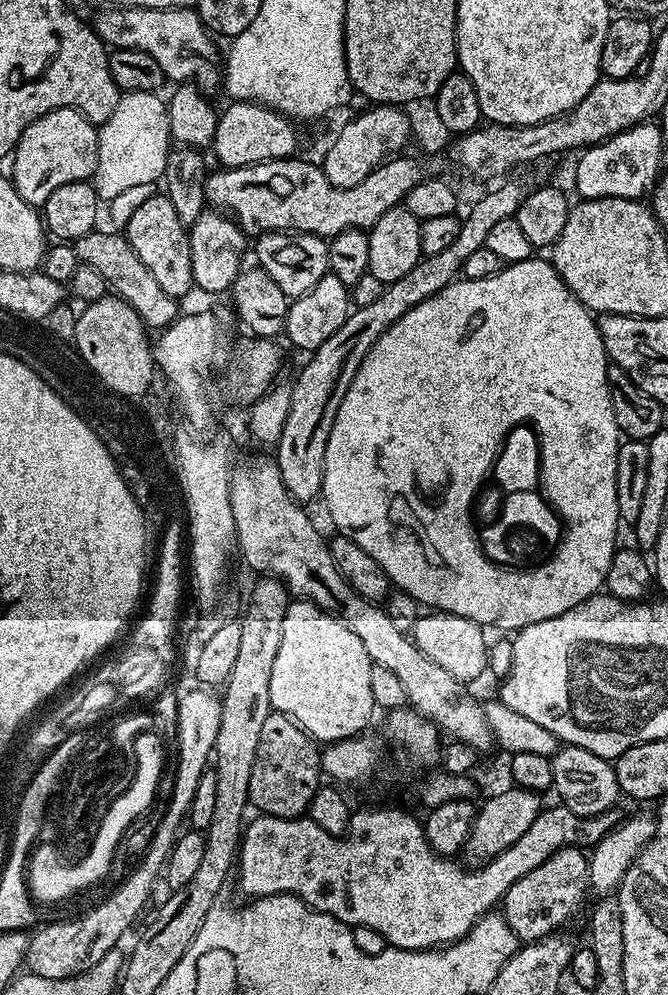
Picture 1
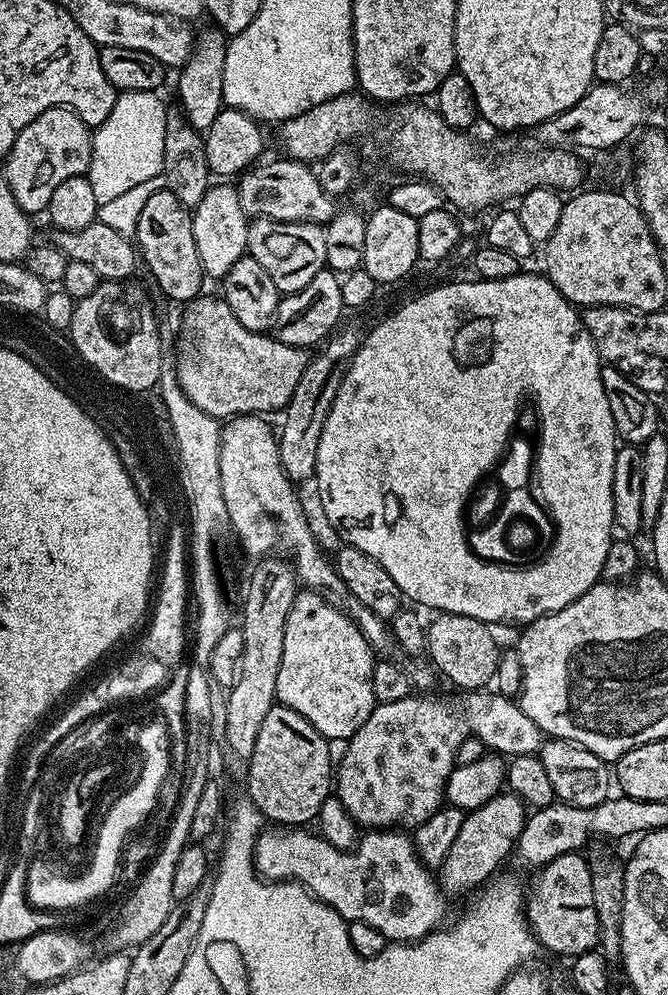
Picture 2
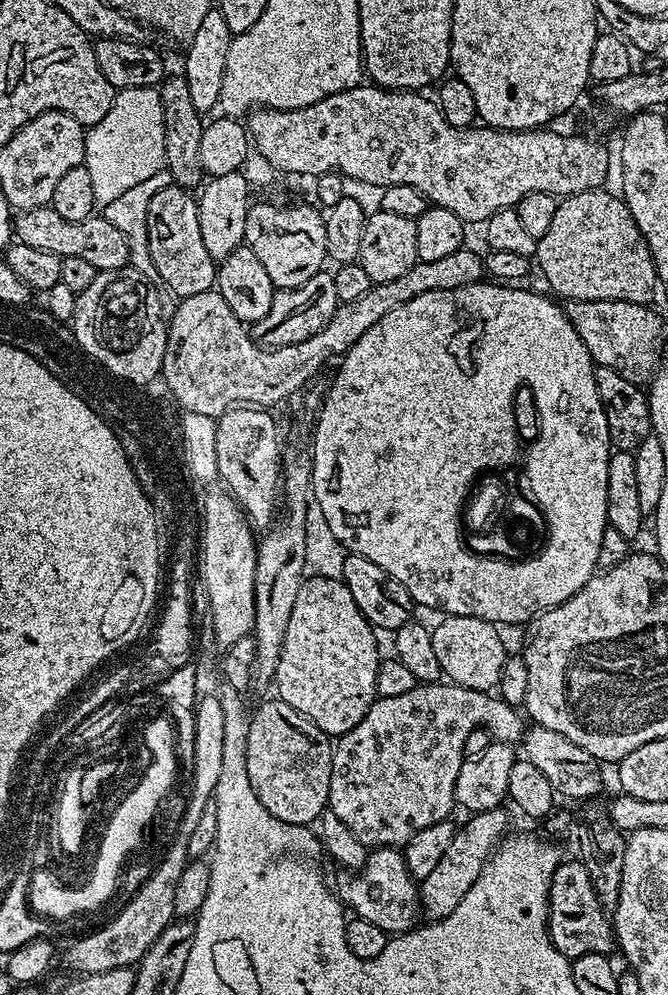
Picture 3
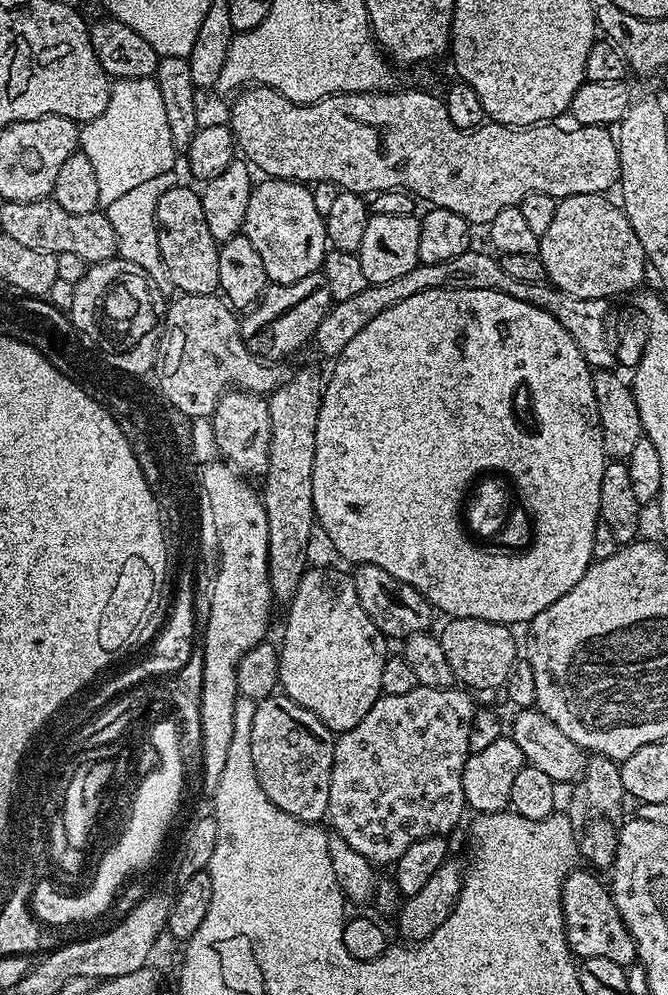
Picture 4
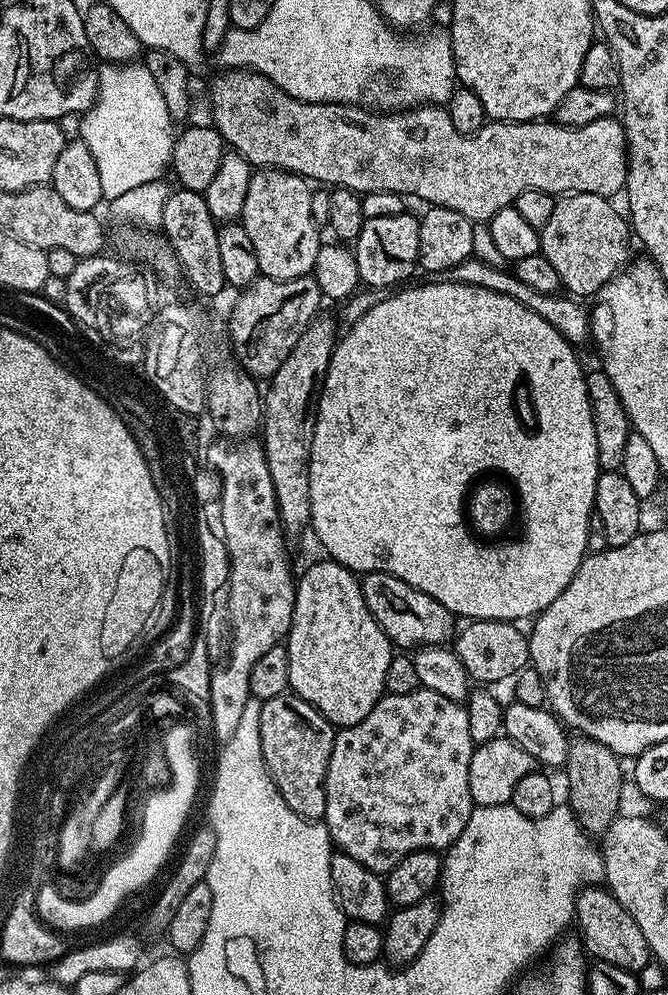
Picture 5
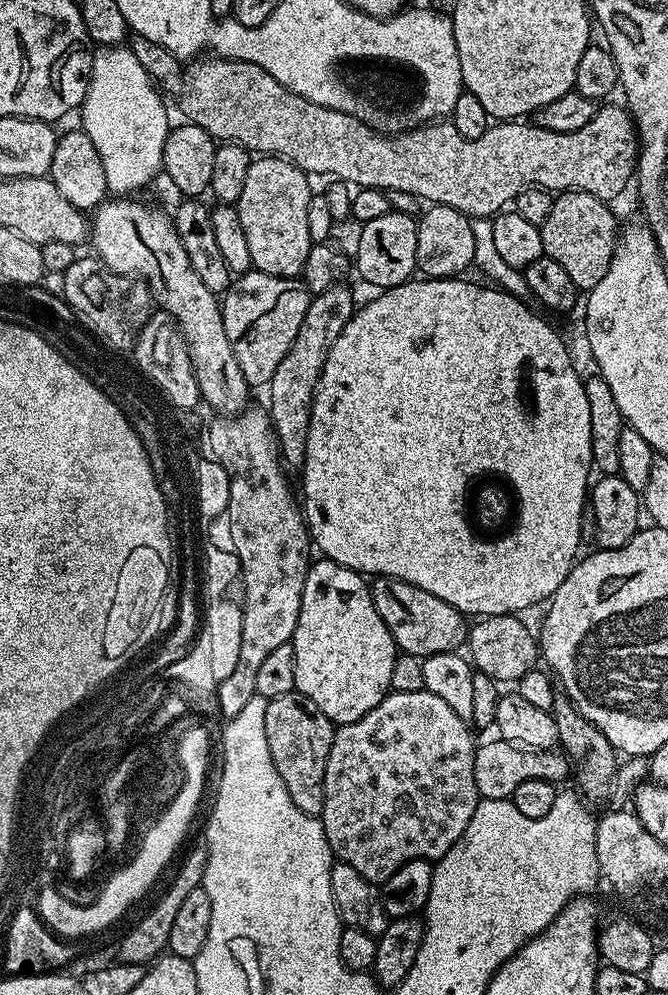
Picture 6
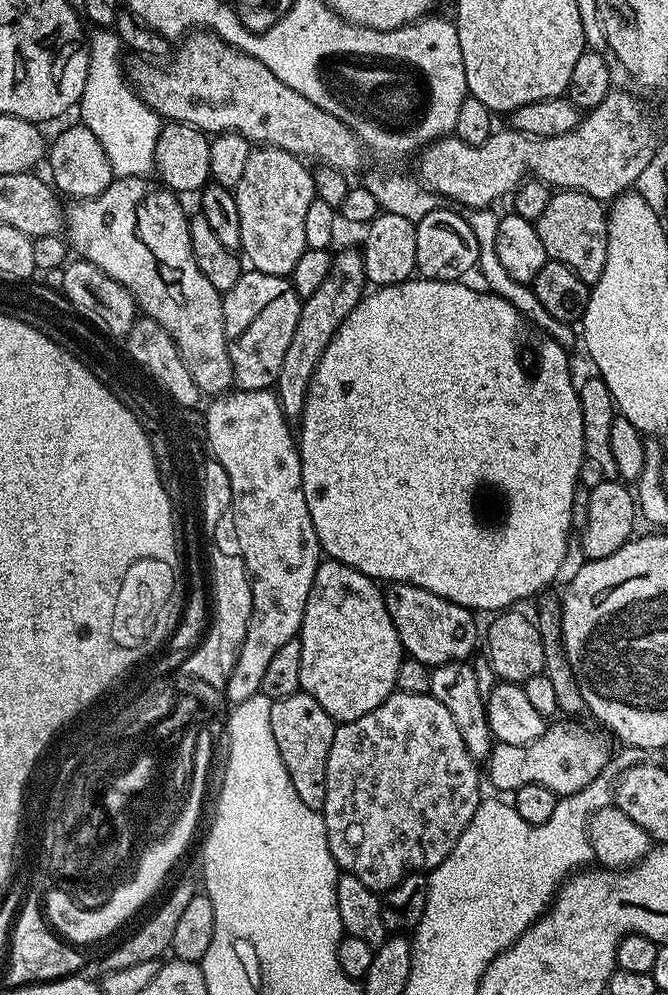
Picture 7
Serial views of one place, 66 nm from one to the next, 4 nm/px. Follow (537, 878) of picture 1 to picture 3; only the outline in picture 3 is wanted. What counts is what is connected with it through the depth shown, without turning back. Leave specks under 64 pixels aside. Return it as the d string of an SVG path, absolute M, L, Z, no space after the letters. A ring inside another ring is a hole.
M565 859L550 882L548 933L552 944L571 961L582 958L582 954L608 954L617 947L613 921L598 902L590 874L586 874L586 866L579 859Z

